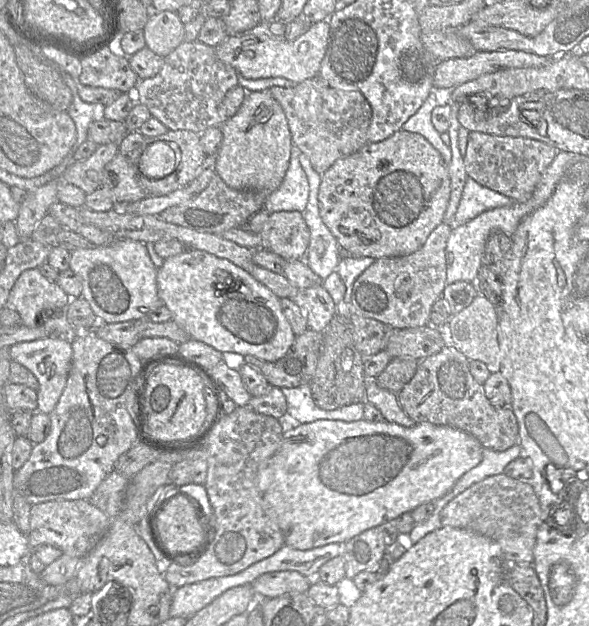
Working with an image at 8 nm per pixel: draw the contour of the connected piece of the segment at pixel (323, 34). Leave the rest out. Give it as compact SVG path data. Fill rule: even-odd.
M328 20L311 24L307 30L294 41L288 41L284 36L274 36L268 29L268 24L261 22L249 31L239 35L230 35L223 42L214 47L216 56L224 63L231 65L237 72L246 79L263 79L282 77L300 83L304 80L318 76L321 62L325 56L329 42Z

